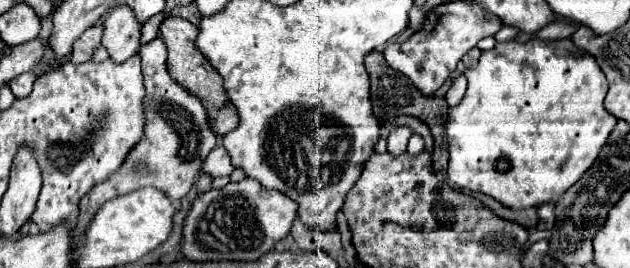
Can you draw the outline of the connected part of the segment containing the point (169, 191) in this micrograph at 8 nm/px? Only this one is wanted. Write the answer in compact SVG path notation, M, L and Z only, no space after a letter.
M155 38L149 44L143 44L139 50L141 66L143 66L143 78L145 78L145 112L147 112L147 124L145 124L145 136L143 140L129 152L127 160L121 164L119 172L115 176L109 176L103 184L97 184L83 200L79 202L79 218L73 232L73 242L79 242L79 238L87 232L93 216L97 214L99 206L103 206L107 200L125 196L127 192L141 190L145 186L153 186L163 190L173 202L187 196L191 190L195 178L201 172L201 164L207 158L207 154L215 148L217 136L213 128L209 126L207 112L189 90L185 90L181 84L177 84L169 72L167 72L167 46L163 38Z

